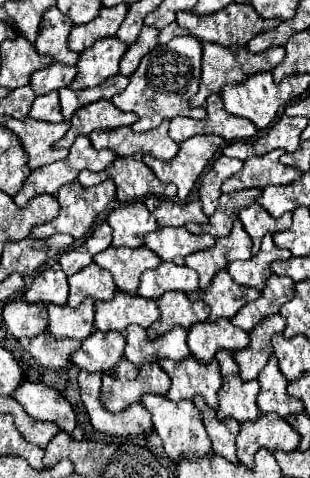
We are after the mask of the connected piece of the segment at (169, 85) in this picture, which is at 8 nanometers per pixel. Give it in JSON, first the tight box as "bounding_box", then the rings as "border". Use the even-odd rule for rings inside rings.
{"bounding_box":[111,36,205,132],"border":[[[177,36],[167,44],[157,44],[137,66],[137,70],[129,76],[129,86],[115,94],[111,102],[119,110],[135,112],[139,120],[131,126],[135,132],[147,132],[157,128],[163,120],[171,120],[175,116],[191,116],[203,118],[205,108],[189,108],[189,98],[199,88],[201,74],[201,42],[193,36]]]}

